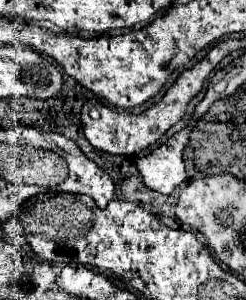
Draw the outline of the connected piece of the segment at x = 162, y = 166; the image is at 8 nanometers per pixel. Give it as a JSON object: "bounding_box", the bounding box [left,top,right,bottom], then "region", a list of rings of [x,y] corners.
{"bounding_box":[136,96,218,194],"region":[[[204,96],[204,100],[194,108],[192,118],[188,120],[188,126],[156,146],[148,156],[142,156],[136,160],[136,168],[144,180],[144,184],[150,190],[156,190],[160,194],[170,194],[182,180],[186,179],[185,164],[182,162],[182,150],[188,144],[190,132],[196,122],[208,112],[210,104],[218,100],[218,96]]]}

